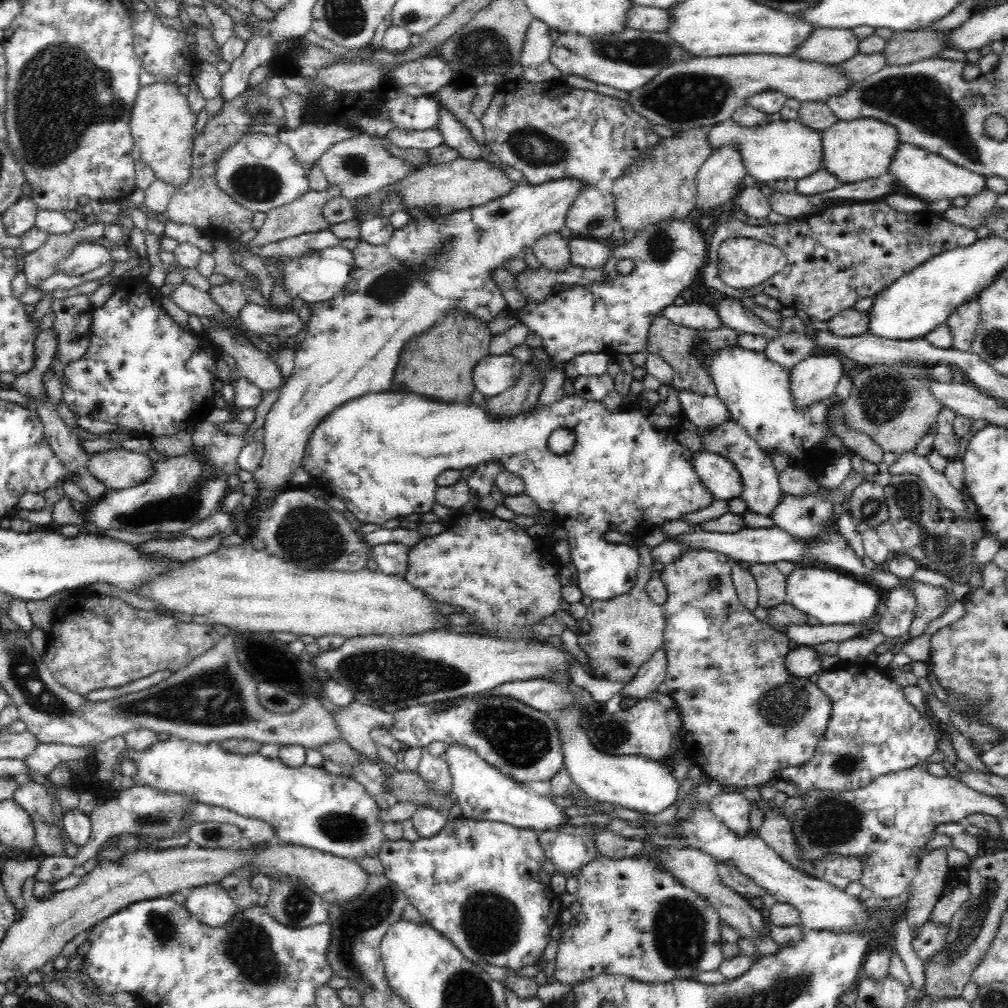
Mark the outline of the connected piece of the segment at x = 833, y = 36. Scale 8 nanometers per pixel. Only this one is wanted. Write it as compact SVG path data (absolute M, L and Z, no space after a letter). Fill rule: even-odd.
M817 28L792 52L792 57L808 62L836 65L856 56L858 38L851 30Z

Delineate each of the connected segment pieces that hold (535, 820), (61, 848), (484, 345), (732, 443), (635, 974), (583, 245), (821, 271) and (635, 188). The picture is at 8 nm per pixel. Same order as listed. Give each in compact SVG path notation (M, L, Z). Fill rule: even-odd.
M448 744L443 755L450 771L450 790L457 804L456 815L474 820L491 820L528 828L542 834L562 827L567 817L549 795L540 795L527 783L518 783L480 758L467 744Z
M37 782L17 786L12 799L29 814L38 850L46 857L66 855L69 836L60 826L62 817L54 814L54 800L46 786Z
M460 311L448 313L434 327L406 343L400 353L400 360L392 382L392 391L422 394L423 397L438 403L470 405L471 396L476 391L473 382L473 370L479 360L482 360L484 355L489 354L488 344L491 338L492 334L486 323L476 321L476 319L472 319L472 316L464 315Z
M730 416L724 420L724 424L712 424L712 428L697 427L696 429L702 443L702 450L724 457L738 471L740 483L742 483L739 497L744 500L747 508L754 514L772 514L772 510L776 508L778 498L782 494L779 476L772 460L748 434L748 431L732 420Z
M648 838L640 839L642 841L642 852L638 852L636 856L624 857L608 857L604 855L596 856L594 860L588 861L578 874L578 890L576 892L576 900L580 903L581 911L578 916L578 925L570 926L561 935L559 940L559 949L557 952L555 969L553 978L562 984L568 984L571 987L580 984L583 980L600 976L600 975L624 975L630 979L634 979L643 983L665 983L676 979L688 980L694 978L699 972L710 972L718 970L723 963L724 955L722 954L722 945L724 943L721 937L721 926L725 923L720 918L718 909L708 902L707 896L702 896L698 892L694 892L691 888L686 888L676 877L672 877L672 873L668 873L666 867L662 865L660 852L670 849L670 846L659 844L654 845Z
M569 239L571 264L585 269L602 269L610 260L611 250L595 240Z
M885 200L853 202L853 203L848 204L848 205L843 205L843 204L834 205L830 208L826 208L822 211L818 211L816 213L813 213L812 215L803 215L800 217L794 217L794 218L790 218L790 220L786 220L783 223L775 223L775 224L769 223L766 225L750 225L750 224L742 223L741 221L738 221L736 219L728 219L724 223L717 225L717 229L712 234L711 238L712 238L712 242L710 242L709 254L712 255L713 257L705 262L706 266L703 266L702 270L700 272L701 276L703 276L703 279L704 279L704 282L706 283L706 286L710 286L710 288L714 288L714 290L720 290L720 292L723 292L724 294L726 294L727 297L730 297L732 299L742 298L742 297L754 298L756 295L764 294L766 296L769 296L770 298L776 299L776 301L778 301L778 302L780 302L780 304L782 304L783 308L793 308L795 310L800 308L800 310L804 310L804 312L807 314L807 316L814 316L814 318L816 318L816 320L822 320L822 322L826 322L826 320L828 320L828 318L832 318L832 316L836 316L836 314L838 314L839 312L842 312L842 310L852 309L854 304L859 300L859 298L860 299L861 298L872 298L872 297L876 296L876 294L878 294L878 292L880 292L881 290L884 290L884 288L888 288L889 284L896 282L896 280L898 280L901 276L908 274L908 272L912 272L912 270L914 270L915 268L918 268L921 264L926 263L928 260L930 260L936 256L939 256L940 254L943 254L944 252L950 252L951 250L956 250L956 248L968 248L968 247L972 246L972 244L975 244L978 240L978 238L976 237L976 231L974 231L973 228L967 228L967 227L964 227L961 225L957 226L957 225L951 224L948 220L944 219L944 217L942 217L941 213L939 213L939 212L935 212L935 211L931 211L931 210L922 211L922 212L915 212L915 213L898 212L898 211L890 208L890 206L887 205L887 202ZM738 237L753 238L755 240L760 240L761 242L764 242L765 244L770 244L771 246L776 246L776 248L782 250L784 252L784 255L787 257L786 266L780 272L778 272L778 274L775 274L774 276L772 276L772 278L769 278L766 282L762 282L762 284L759 284L758 286L753 286L752 288L749 288L748 290L734 290L734 288L730 288L730 286L726 286L726 283L724 284L724 281L722 279L720 280L720 277L719 277L718 260L713 258L713 257L719 253L719 248L722 245L722 242L729 240L729 238L738 238Z
M708 128L690 130L690 132L678 133L678 138L663 138L662 142L644 158L636 161L630 168L630 174L626 178L620 178L614 182L612 194L614 195L614 216L624 234L630 232L636 236L645 228L659 222L680 221L686 218L690 211L696 207L697 189L695 179L701 164L708 159L711 148L707 140Z

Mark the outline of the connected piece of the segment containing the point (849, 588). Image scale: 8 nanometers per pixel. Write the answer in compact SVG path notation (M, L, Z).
M797 566L785 576L786 603L804 615L817 618L822 625L866 623L873 618L884 593L867 581L835 570L819 566Z

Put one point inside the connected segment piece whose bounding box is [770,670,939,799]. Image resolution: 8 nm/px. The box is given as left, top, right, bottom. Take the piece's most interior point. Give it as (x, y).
(872, 731)

